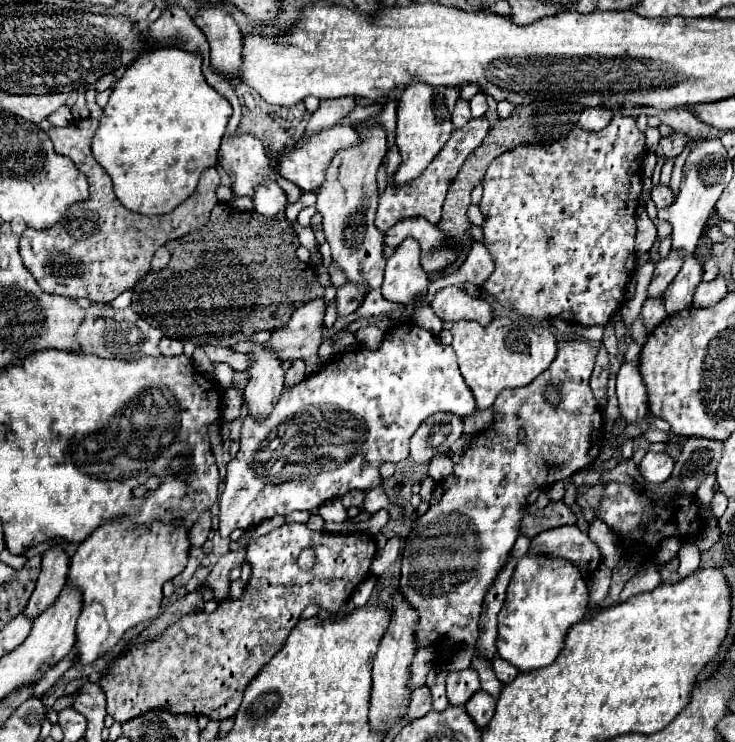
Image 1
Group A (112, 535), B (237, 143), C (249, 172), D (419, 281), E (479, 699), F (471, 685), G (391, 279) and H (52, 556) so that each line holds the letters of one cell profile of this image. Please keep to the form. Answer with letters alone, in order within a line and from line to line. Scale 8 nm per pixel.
A
B C
D G
E
F
H

